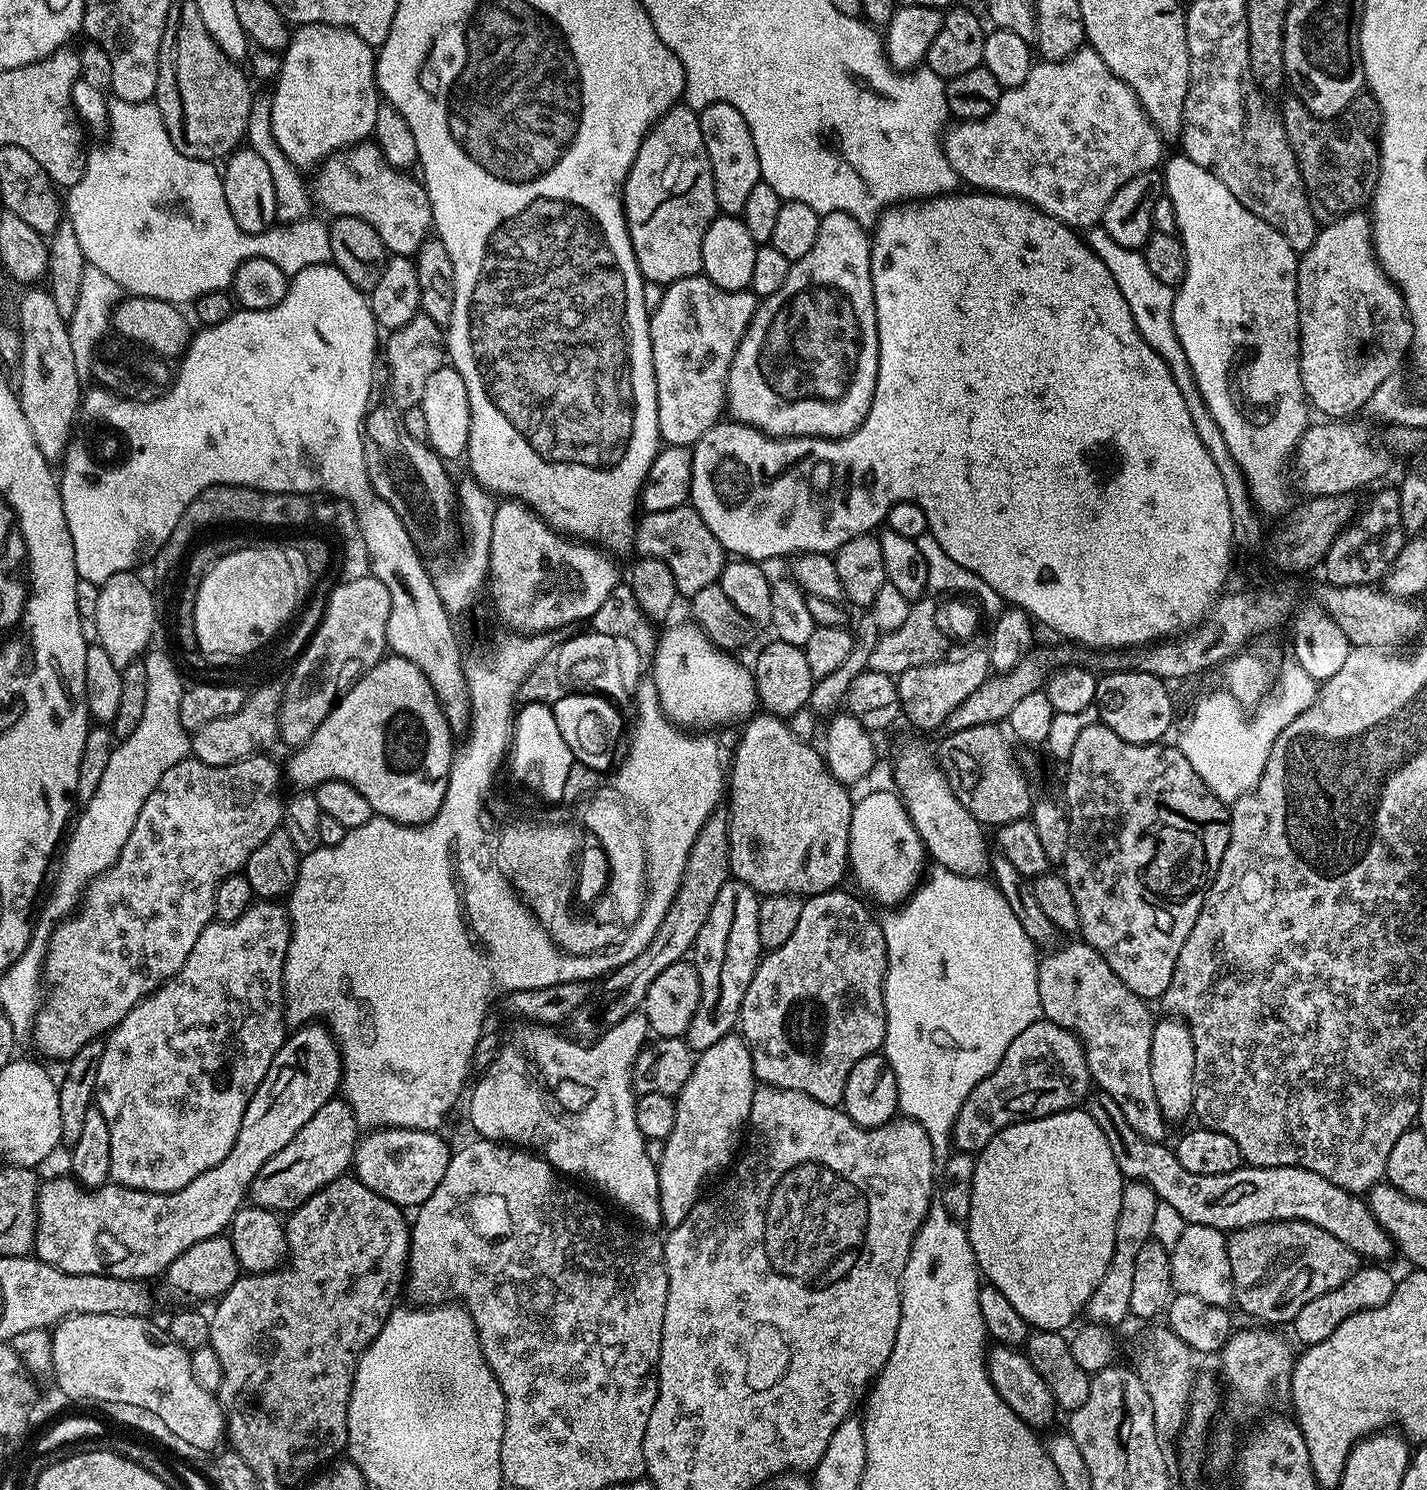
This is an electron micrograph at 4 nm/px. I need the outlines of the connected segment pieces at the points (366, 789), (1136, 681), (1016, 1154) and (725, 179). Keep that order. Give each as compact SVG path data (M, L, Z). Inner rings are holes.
M388 654L385 655L384 659L375 664L336 703L334 710L326 718L326 722L322 722L322 726L318 726L318 730L314 730L312 737L304 745L291 753L292 757L288 760L288 768L286 764L286 780L287 783L289 780L290 783L297 784L295 787L300 790L314 790L319 784L327 780L350 782L350 786L354 786L354 790L358 790L358 794L362 794L362 798L366 798L366 802L370 802L375 815L385 816L399 824L425 824L426 822L430 822L430 818L434 818L438 814L440 807L446 803L446 786L448 785L448 775L452 769L452 758L454 755L452 740L454 740L454 733L450 730L450 726L442 714L442 706L438 702L438 698L434 694L430 682L426 682L426 674L422 674L422 670L418 670L418 666L414 666L414 662L410 662L401 656Z
M1105 672L1096 681L1096 709L1100 723L1131 744L1158 744L1172 728L1169 685L1149 672Z
M1079 1107L1065 1108L1064 1111L1049 1116L1006 1126L1006 1130L996 1132L994 1138L990 1138L990 1142L986 1142L984 1149L976 1156L974 1186L970 1194L970 1214L966 1221L976 1267L987 1283L993 1284L998 1290L1002 1290L1002 1294L1006 1294L1010 1306L1014 1306L1014 1310L1018 1310L1018 1314L1022 1314L1022 1318L1033 1329L1063 1333L1068 1330L1064 1328L1071 1326L1072 1319L1087 1309L1090 1294L1094 1294L1098 1282L1102 1282L1102 1274L1106 1274L1106 1266L1110 1266L1110 1258L1114 1254L1114 1226L1118 1226L1118 1209L1122 1207L1122 1190L1125 1183L1124 1176L1118 1170L1118 1162L1114 1162L1110 1142L1106 1142L1106 1134L1102 1134L1098 1122L1090 1118L1087 1110L1081 1110Z
M716 100L699 112L702 138L706 142L706 154L710 154L710 166L714 174L716 207L723 215L740 216L746 206L750 190L761 183L758 166L758 150L754 150L754 138L750 126L734 106L725 100Z

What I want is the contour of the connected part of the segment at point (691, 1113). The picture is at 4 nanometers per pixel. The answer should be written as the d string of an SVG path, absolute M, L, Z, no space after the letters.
M733 1034L722 1038L696 1056L696 1065L692 1067L690 1078L686 1078L686 1086L682 1086L682 1090L674 1097L674 1130L670 1130L663 1141L665 1153L662 1162L656 1166L665 1229L677 1228L702 1199L704 1183L719 1168L727 1169L733 1163L742 1144L742 1129L752 1109L757 1087L750 1050L743 1036Z

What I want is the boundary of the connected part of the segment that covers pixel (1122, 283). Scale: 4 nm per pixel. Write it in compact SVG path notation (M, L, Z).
M1103 226L1087 229L1086 239L1088 244L1106 262L1106 270L1114 274L1114 282L1118 282L1118 290L1122 290L1122 298L1126 298L1126 306L1130 306L1130 314L1134 314L1134 326L1142 334L1142 338L1156 353L1163 358L1166 366L1172 372L1172 377L1178 381L1185 379L1188 369L1188 359L1182 350L1182 342L1174 330L1172 321L1172 301L1174 299L1173 285L1154 278L1150 266L1146 266L1143 251L1126 246L1118 246L1110 234L1106 234Z

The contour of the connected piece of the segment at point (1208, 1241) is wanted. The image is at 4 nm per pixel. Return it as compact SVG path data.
M1185 1224L1182 1238L1170 1249L1172 1261L1170 1274L1172 1286L1176 1292L1194 1294L1210 1302L1210 1306L1228 1308L1234 1300L1232 1275L1230 1274L1230 1254L1228 1253L1228 1236L1219 1228L1201 1224Z

